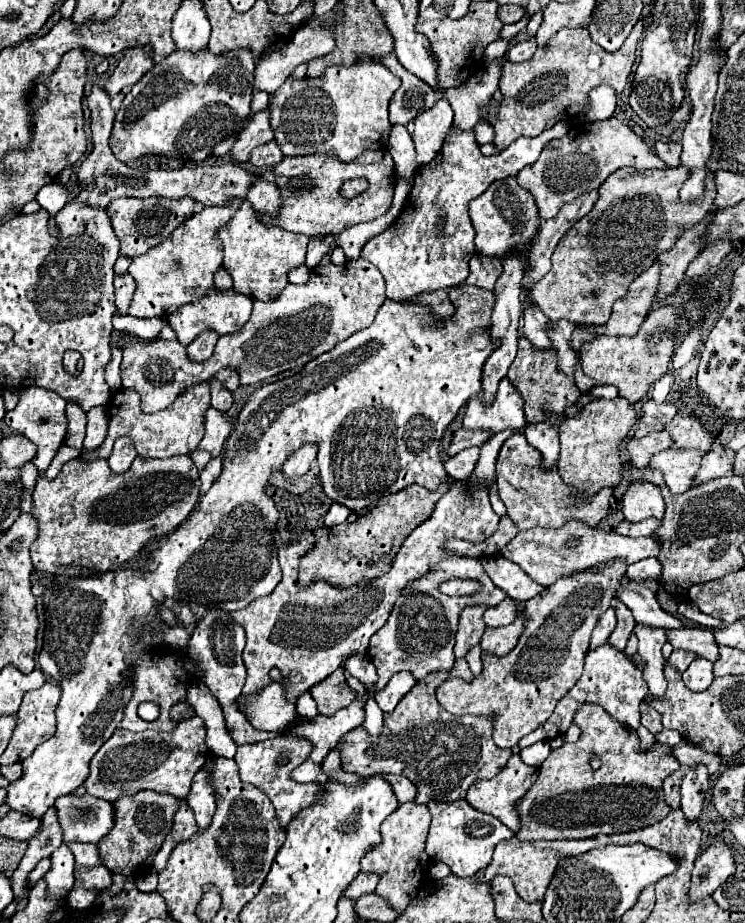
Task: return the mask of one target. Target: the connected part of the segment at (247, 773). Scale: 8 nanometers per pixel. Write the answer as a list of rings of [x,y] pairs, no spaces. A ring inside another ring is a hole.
[[[278,736],[274,740],[266,740],[266,742],[260,742],[260,744],[248,744],[248,746],[238,746],[238,752],[236,752],[236,764],[240,766],[240,778],[242,780],[248,780],[252,786],[260,788],[262,792],[266,792],[266,796],[270,798],[270,802],[274,804],[274,810],[276,810],[276,818],[280,820],[282,828],[286,824],[290,824],[290,820],[306,806],[310,806],[314,800],[318,800],[318,792],[320,792],[320,784],[298,784],[292,780],[290,772],[300,766],[306,756],[310,754],[310,748],[312,744],[302,740],[302,738],[296,738],[296,736]],[[280,754],[286,754],[288,756],[288,762],[278,766],[278,756]]]

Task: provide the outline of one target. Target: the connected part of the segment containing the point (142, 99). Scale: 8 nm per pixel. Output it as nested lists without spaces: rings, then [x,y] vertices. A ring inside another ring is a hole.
[[[248,48],[222,56],[214,56],[208,50],[174,50],[156,62],[122,102],[110,136],[112,154],[122,162],[144,154],[164,154],[190,162],[206,160],[214,144],[240,130],[240,122],[250,116],[250,110],[256,114],[268,106],[270,96],[266,92],[254,92],[252,96],[252,72],[254,56]]]

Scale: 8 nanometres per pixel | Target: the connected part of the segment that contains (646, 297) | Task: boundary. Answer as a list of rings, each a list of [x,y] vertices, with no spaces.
[[[652,264],[646,272],[642,272],[628,288],[626,296],[622,300],[616,300],[612,306],[612,316],[604,326],[592,326],[592,328],[582,328],[576,326],[572,334],[572,346],[576,352],[594,336],[602,334],[624,334],[624,336],[634,336],[646,318],[646,312],[650,312],[652,306],[652,296],[658,288],[658,264]]]

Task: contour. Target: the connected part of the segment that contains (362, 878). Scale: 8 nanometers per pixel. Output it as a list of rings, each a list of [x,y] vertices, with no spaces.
[[[358,872],[358,876],[348,884],[348,888],[344,890],[344,894],[348,898],[360,898],[366,892],[374,892],[378,884],[378,874],[366,874],[366,872]]]

